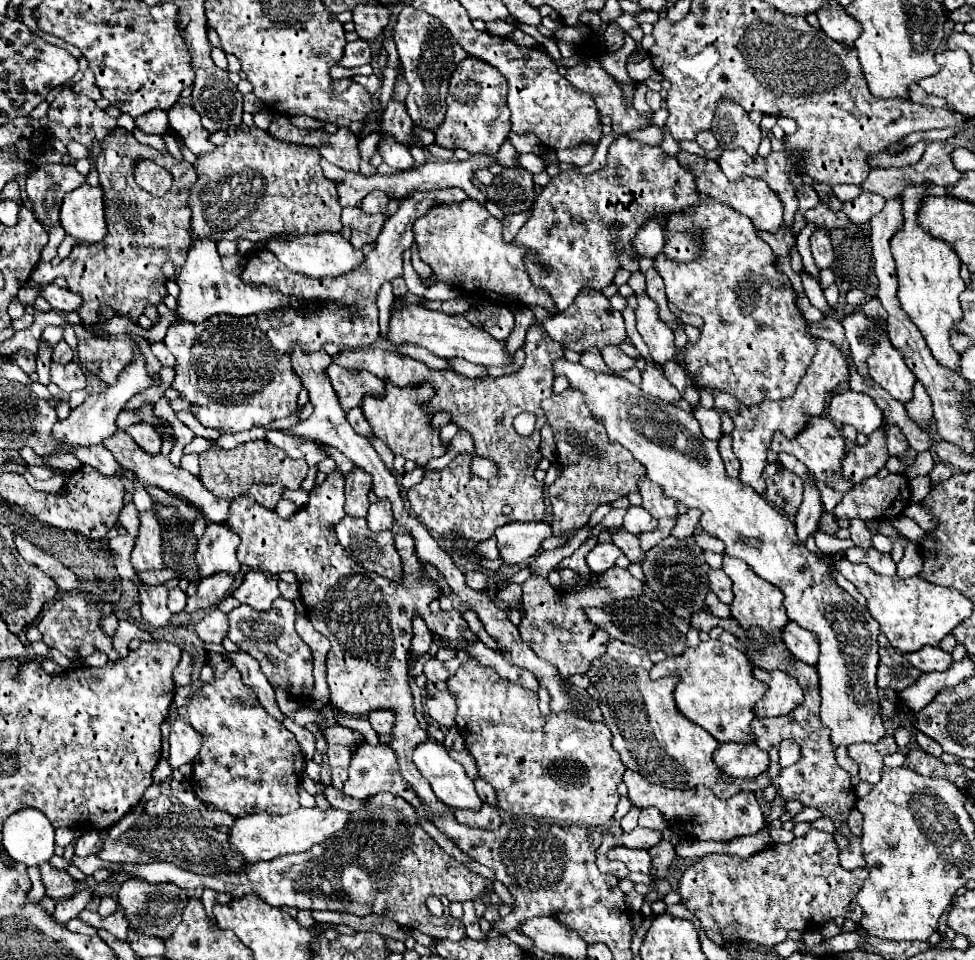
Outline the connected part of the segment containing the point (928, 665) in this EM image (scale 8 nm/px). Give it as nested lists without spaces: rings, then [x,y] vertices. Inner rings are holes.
[[[924,646],[918,652],[910,652],[906,654],[906,660],[920,672],[944,672],[952,664],[952,656],[942,648],[934,646]]]

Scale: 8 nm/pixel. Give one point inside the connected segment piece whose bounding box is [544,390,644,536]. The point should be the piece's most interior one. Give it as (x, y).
(593, 471)

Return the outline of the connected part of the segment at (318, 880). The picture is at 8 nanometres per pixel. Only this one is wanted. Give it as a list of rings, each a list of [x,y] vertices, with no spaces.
[[[388,792],[368,798],[366,804],[350,812],[350,820],[338,836],[324,844],[316,844],[310,852],[280,856],[270,862],[256,862],[238,872],[218,872],[212,876],[200,876],[170,862],[122,864],[120,872],[112,872],[110,876],[116,874],[128,874],[130,878],[140,878],[150,884],[170,882],[188,892],[194,892],[200,886],[214,888],[218,892],[232,892],[234,898],[254,892],[276,908],[292,906],[298,910],[336,910],[354,916],[382,914],[400,926],[420,930],[436,940],[448,938],[452,942],[460,942],[466,936],[462,920],[450,914],[440,918],[432,916],[426,906],[426,898],[446,896],[450,902],[474,902],[476,898],[494,892],[490,880],[448,856],[424,832],[412,804]]]

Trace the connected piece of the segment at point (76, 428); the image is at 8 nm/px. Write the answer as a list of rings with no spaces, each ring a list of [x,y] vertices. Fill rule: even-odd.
[[[138,348],[136,356],[132,356],[130,364],[124,368],[124,372],[120,372],[116,384],[108,386],[108,390],[104,394],[90,394],[80,404],[80,408],[76,408],[76,410],[70,412],[70,416],[66,420],[56,422],[54,436],[56,436],[56,440],[64,442],[64,446],[58,450],[58,454],[68,452],[72,446],[94,446],[94,444],[100,444],[104,438],[112,436],[118,430],[116,420],[118,420],[118,414],[126,408],[126,402],[134,394],[140,394],[142,390],[146,390],[150,386],[154,386],[154,378],[148,374],[148,370],[146,370],[146,356]]]

